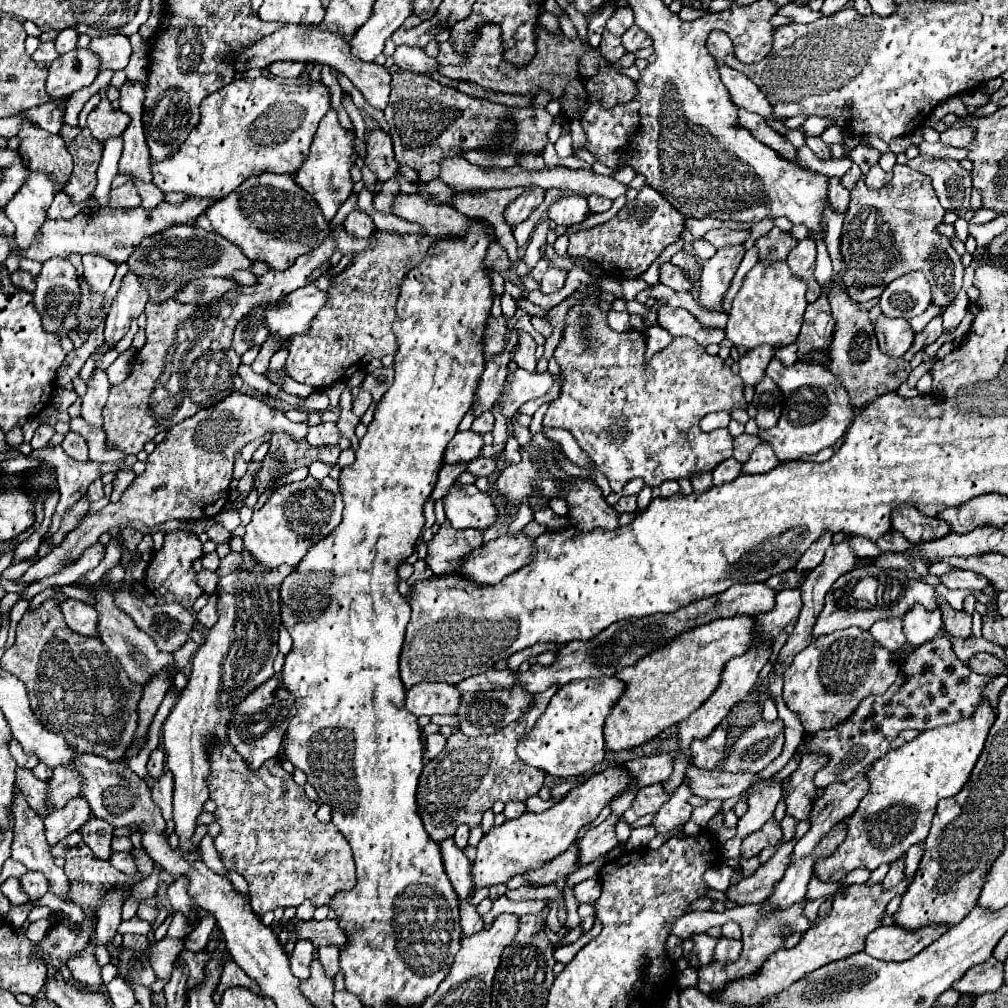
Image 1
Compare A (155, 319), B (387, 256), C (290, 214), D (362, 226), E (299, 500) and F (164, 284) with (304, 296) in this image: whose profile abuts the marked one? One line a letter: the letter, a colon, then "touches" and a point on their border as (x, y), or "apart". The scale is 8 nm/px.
A: touches (287, 294)
B: touches (311, 320)
C: apart
D: apart
E: apart
F: apart

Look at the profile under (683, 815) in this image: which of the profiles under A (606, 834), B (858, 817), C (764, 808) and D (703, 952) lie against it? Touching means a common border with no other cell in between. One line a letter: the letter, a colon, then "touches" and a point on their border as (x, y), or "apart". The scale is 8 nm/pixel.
A: apart
B: apart
C: apart
D: apart

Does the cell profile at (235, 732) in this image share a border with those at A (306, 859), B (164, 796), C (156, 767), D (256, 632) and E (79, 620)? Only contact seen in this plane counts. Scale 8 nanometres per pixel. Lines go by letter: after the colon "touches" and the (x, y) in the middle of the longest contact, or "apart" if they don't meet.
A: touches (245, 760)
B: apart
C: apart
D: touches (238, 703)
E: apart

